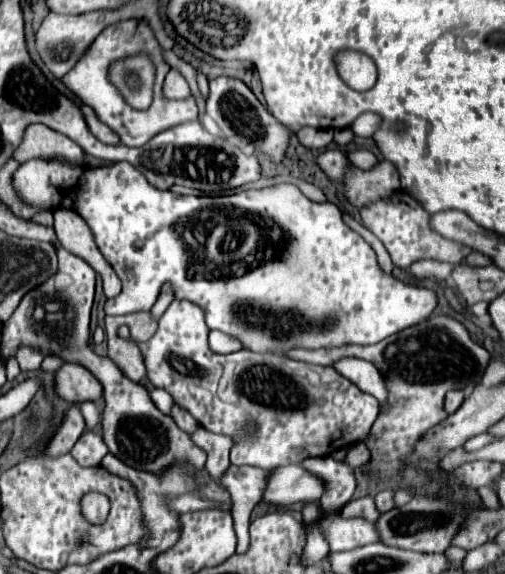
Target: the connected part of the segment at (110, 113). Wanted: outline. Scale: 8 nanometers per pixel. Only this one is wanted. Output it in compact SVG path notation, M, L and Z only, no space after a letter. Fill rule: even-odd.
M129 18L129 20L121 20L115 22L111 26L107 26L91 44L91 48L87 48L87 52L79 58L79 62L61 78L61 82L87 106L91 106L97 114L97 118L113 128L113 132L121 138L123 146L143 146L147 144L155 134L179 126L183 122L189 120L197 120L197 102L195 96L189 96L185 100L169 100L163 96L163 80L169 72L169 64L163 58L163 48L157 42L149 22L145 18ZM129 52L151 52L151 56L155 56L155 66L157 66L157 78L155 78L155 96L153 96L153 104L147 110L135 110L131 106L125 104L125 100L119 96L119 92L115 92L115 88L111 88L109 80L107 80L107 64L111 64L111 60L125 56Z

